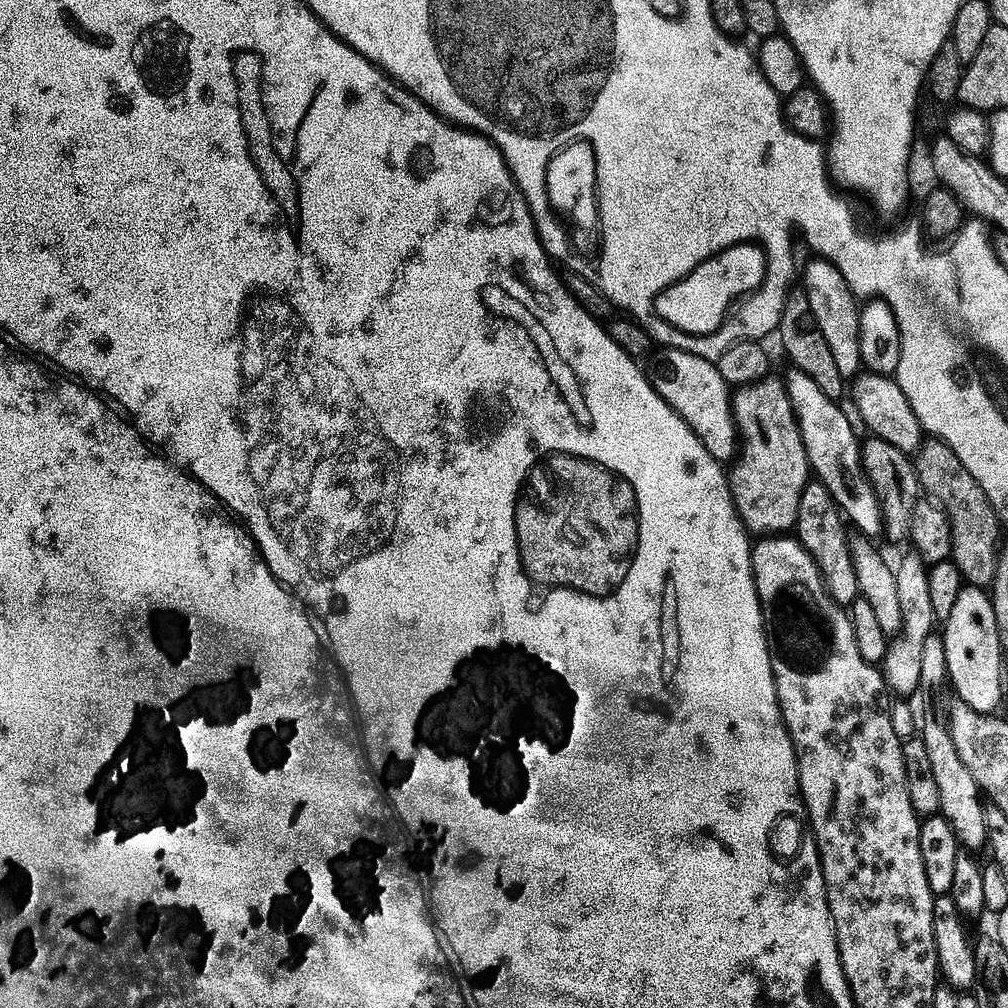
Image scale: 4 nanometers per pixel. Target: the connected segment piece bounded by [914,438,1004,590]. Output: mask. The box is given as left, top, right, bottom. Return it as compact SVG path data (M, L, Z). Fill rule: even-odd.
M937 439L923 443L914 458L916 474L921 489L940 504L951 522L951 561L971 587L989 589L995 578L1000 551L1000 532L1004 526L1000 516L982 486L974 478L961 459L948 446Z

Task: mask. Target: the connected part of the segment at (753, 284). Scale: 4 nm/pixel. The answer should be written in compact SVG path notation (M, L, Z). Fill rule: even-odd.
M752 242L737 244L697 265L686 279L669 285L667 291L660 293L656 299L656 312L680 332L708 336L725 325L724 316L734 299L746 292L755 293L766 279L767 253Z

